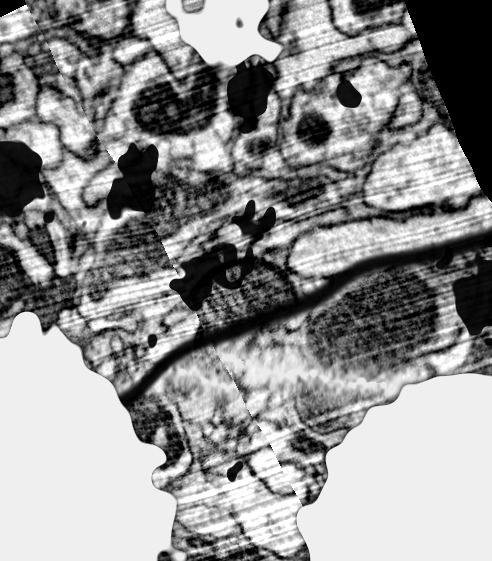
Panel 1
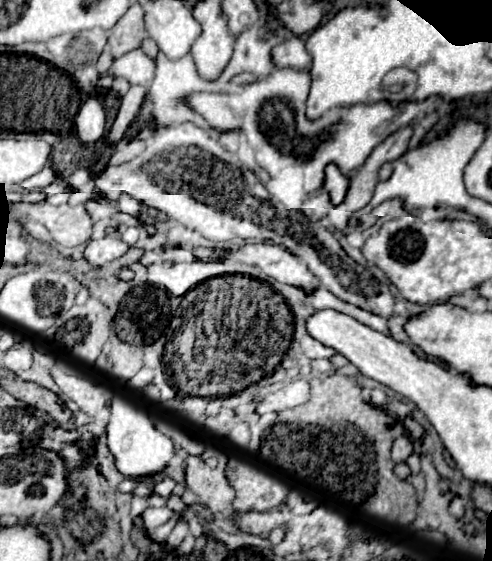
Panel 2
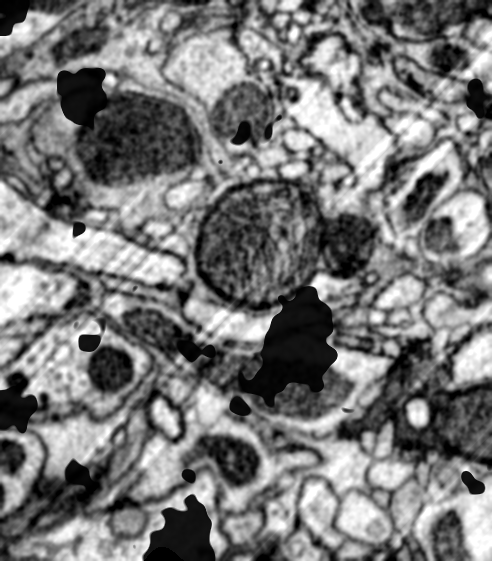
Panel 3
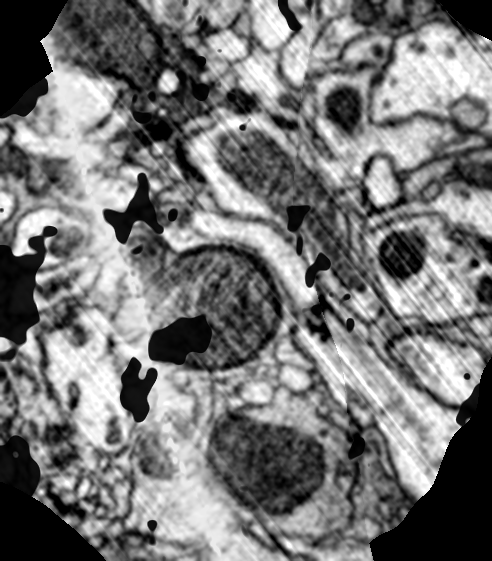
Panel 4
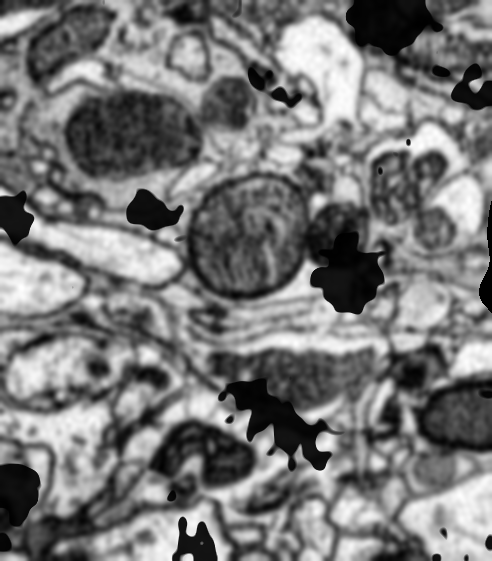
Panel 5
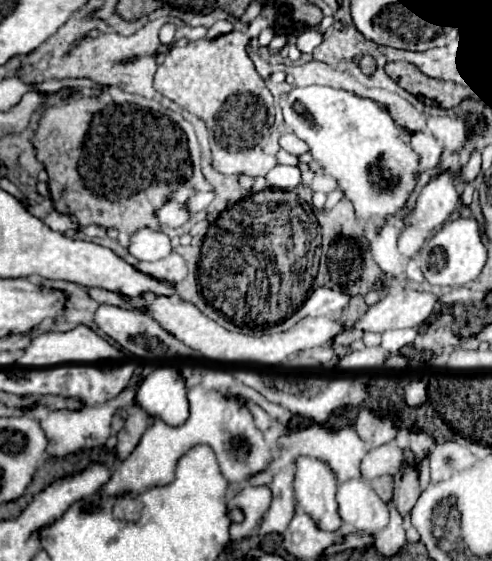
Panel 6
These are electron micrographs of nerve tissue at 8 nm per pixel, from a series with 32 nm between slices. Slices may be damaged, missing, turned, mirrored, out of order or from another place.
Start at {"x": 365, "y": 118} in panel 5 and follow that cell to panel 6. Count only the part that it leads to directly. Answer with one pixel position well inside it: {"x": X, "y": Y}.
{"x": 429, "y": 150}

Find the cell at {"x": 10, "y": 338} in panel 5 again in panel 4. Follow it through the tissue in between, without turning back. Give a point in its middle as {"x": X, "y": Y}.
{"x": 483, "y": 326}

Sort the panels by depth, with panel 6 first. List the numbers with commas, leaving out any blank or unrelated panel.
6, 4, 3, 2, 1, 5

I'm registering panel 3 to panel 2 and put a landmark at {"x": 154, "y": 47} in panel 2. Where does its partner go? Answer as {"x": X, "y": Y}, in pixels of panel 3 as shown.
{"x": 376, "y": 495}

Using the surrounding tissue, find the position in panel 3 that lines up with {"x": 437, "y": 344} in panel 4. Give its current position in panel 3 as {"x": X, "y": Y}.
{"x": 33, "y": 309}

